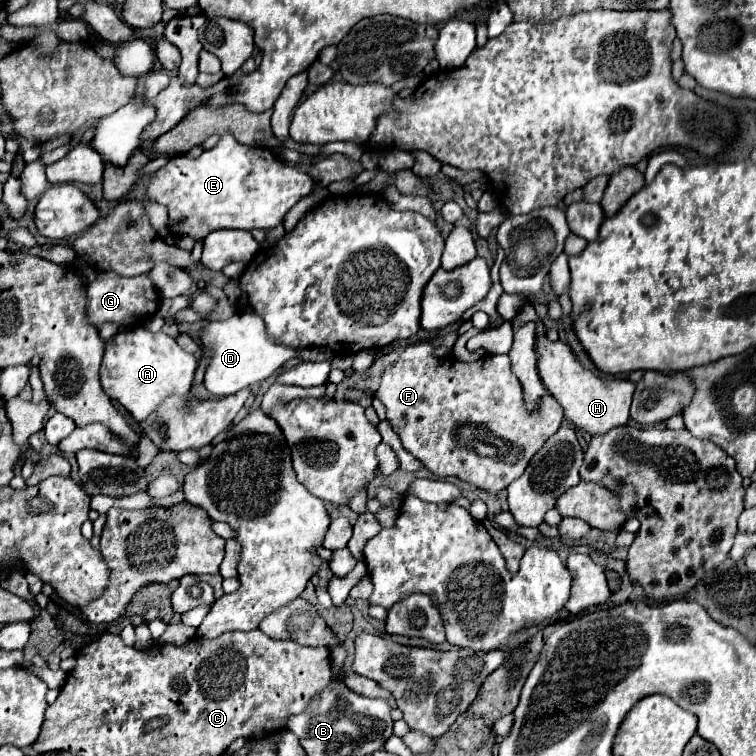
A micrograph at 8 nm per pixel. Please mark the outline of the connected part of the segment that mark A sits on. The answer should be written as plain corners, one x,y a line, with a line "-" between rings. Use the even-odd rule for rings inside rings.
144,326
120,330
104,342
104,358
100,366
100,382
104,392
118,400
138,422
154,412
170,394
186,396
192,386
198,362
184,352
166,332
150,332

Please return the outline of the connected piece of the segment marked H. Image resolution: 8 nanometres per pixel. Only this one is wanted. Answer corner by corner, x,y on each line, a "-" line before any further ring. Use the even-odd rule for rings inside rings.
536,332
536,368
544,388
560,402
564,408
564,418
570,420
580,430
590,432
592,436
604,434
610,428
624,426
630,420
630,402
634,394
634,382
618,380
618,378
600,378
586,370
572,354
570,346
556,340
548,340
546,332

